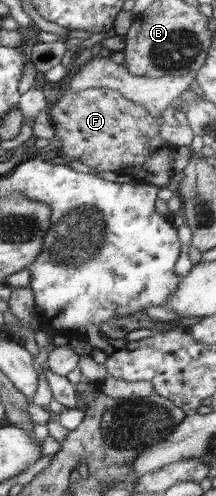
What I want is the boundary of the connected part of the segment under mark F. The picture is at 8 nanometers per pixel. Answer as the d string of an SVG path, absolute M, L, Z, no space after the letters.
M94 87L76 93L66 93L59 99L57 105L50 107L47 112L51 132L55 132L60 142L60 148L55 149L53 155L75 157L75 160L82 161L97 171L113 171L121 176L129 175L139 184L167 187L175 175L173 151L176 147L161 137L159 121L147 109L128 101L116 89Z

